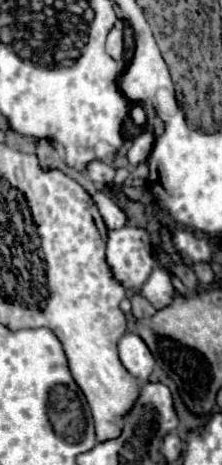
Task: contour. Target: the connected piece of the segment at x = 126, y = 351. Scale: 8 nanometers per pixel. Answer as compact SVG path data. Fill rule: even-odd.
M124 333L118 341L120 361L136 379L146 381L154 369L154 357L144 341L134 333Z

